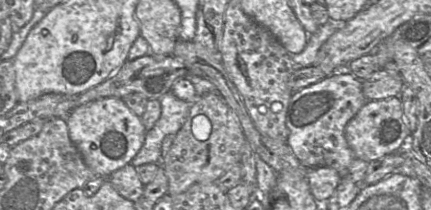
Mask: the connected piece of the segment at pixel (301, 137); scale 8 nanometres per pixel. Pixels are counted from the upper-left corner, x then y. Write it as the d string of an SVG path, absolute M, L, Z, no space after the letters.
M352 73L331 74L322 80L292 92L286 115L289 135L286 143L307 168L330 167L346 177L355 158L346 137L345 127L349 120L366 102L362 80Z

